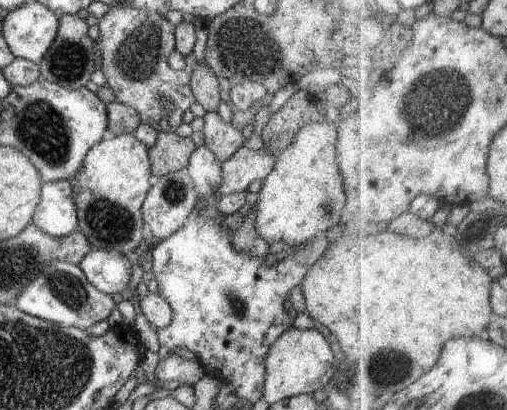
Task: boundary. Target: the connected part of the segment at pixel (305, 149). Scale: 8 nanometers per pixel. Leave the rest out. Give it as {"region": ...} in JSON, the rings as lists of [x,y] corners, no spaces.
{"region":[[[327,122],[304,125],[295,139],[275,156],[273,171],[258,191],[255,229],[268,244],[285,241],[287,247],[310,241],[318,233],[338,229],[347,195],[336,162],[337,126]]]}

